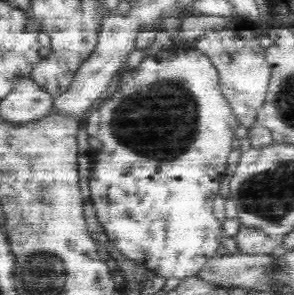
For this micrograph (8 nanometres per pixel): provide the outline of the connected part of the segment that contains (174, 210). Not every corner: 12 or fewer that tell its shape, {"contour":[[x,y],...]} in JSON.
{"contour":[[196,50],[87,118],[110,242],[197,276],[240,126]]}

